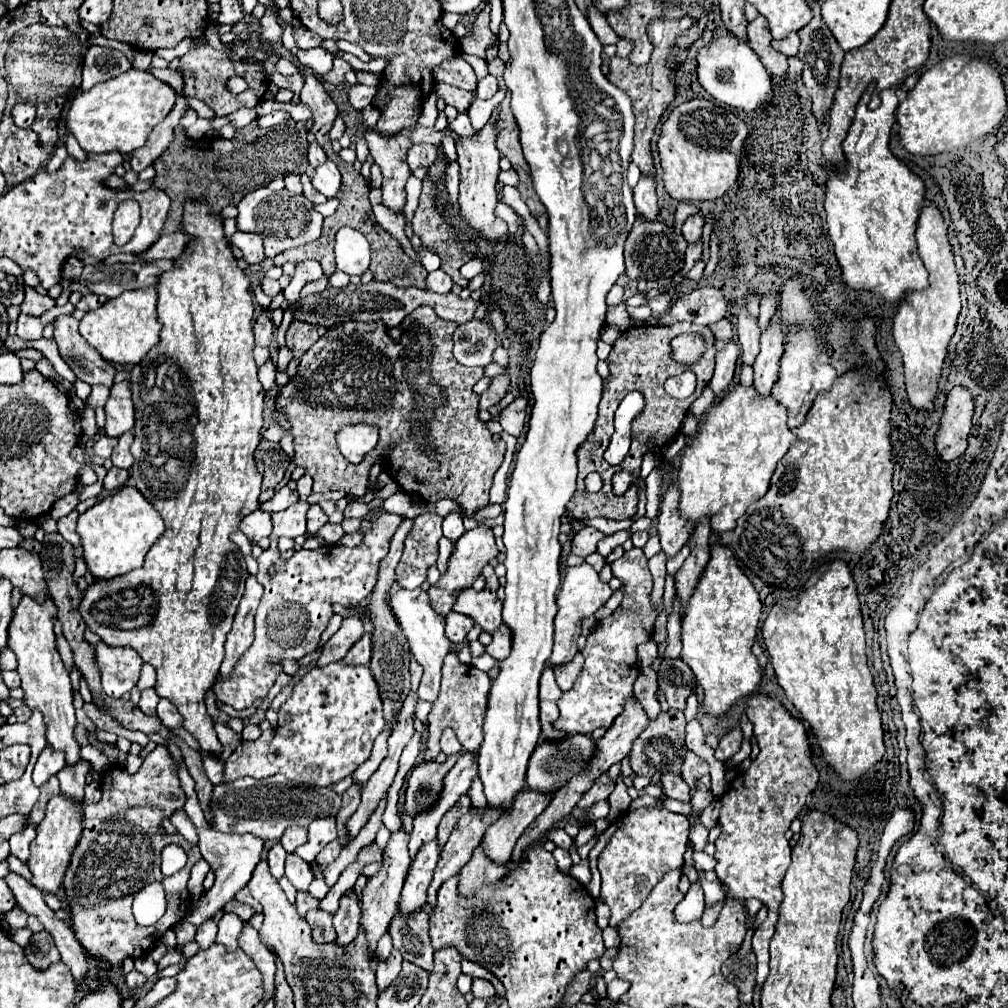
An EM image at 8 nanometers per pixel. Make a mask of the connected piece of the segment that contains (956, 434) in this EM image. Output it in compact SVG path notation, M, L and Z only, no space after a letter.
M962 386L952 388L946 396L944 412L940 416L940 428L934 436L936 454L944 462L950 462L964 454L968 446L966 438L972 428L972 414L974 414L972 394Z

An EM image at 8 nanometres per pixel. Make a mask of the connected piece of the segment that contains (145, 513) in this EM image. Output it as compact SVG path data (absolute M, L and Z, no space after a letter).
M132 486L94 504L78 518L76 534L82 544L82 558L94 580L112 580L144 564L146 552L162 536L164 522L152 504Z

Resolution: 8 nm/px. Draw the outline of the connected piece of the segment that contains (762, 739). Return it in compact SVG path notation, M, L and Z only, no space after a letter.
M756 692L746 698L746 716L754 724L754 738L760 754L750 768L738 774L718 800L722 804L718 824L722 828L716 840L716 874L728 888L728 896L736 900L758 898L768 906L766 920L756 928L752 948L758 958L758 986L766 982L768 946L778 920L778 906L782 902L780 882L790 866L790 844L784 838L792 820L802 812L806 796L818 784L818 770L812 760L812 744L804 724L794 718L778 698Z

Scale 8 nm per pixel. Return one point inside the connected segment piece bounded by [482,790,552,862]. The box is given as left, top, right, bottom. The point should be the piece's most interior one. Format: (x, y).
(499, 840)

